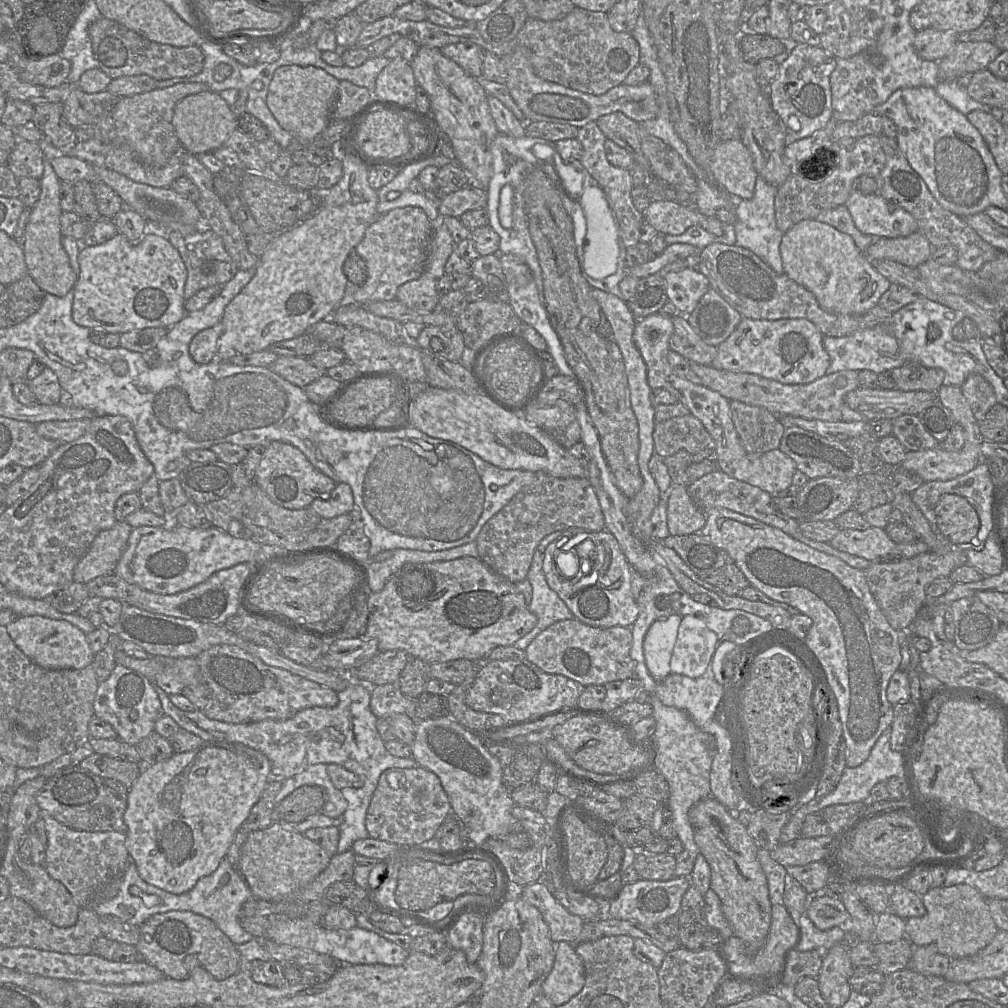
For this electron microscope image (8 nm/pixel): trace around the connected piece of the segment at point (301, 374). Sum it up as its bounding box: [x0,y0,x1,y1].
[269,356,326,388]

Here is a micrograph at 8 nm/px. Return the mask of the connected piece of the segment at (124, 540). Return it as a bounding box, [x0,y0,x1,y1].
[73,520,132,584]

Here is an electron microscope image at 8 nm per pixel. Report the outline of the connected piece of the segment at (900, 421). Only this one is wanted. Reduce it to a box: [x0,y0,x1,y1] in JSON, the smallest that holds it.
[893,414,941,451]

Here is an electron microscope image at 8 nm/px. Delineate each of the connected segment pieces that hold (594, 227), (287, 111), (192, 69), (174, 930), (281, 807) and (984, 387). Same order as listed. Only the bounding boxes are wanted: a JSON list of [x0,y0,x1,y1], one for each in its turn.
[[580,186,619,280],[266,66,339,142],[89,17,204,80],[135,910,244,980],[273,786,327,823],[961,374,998,422]]

